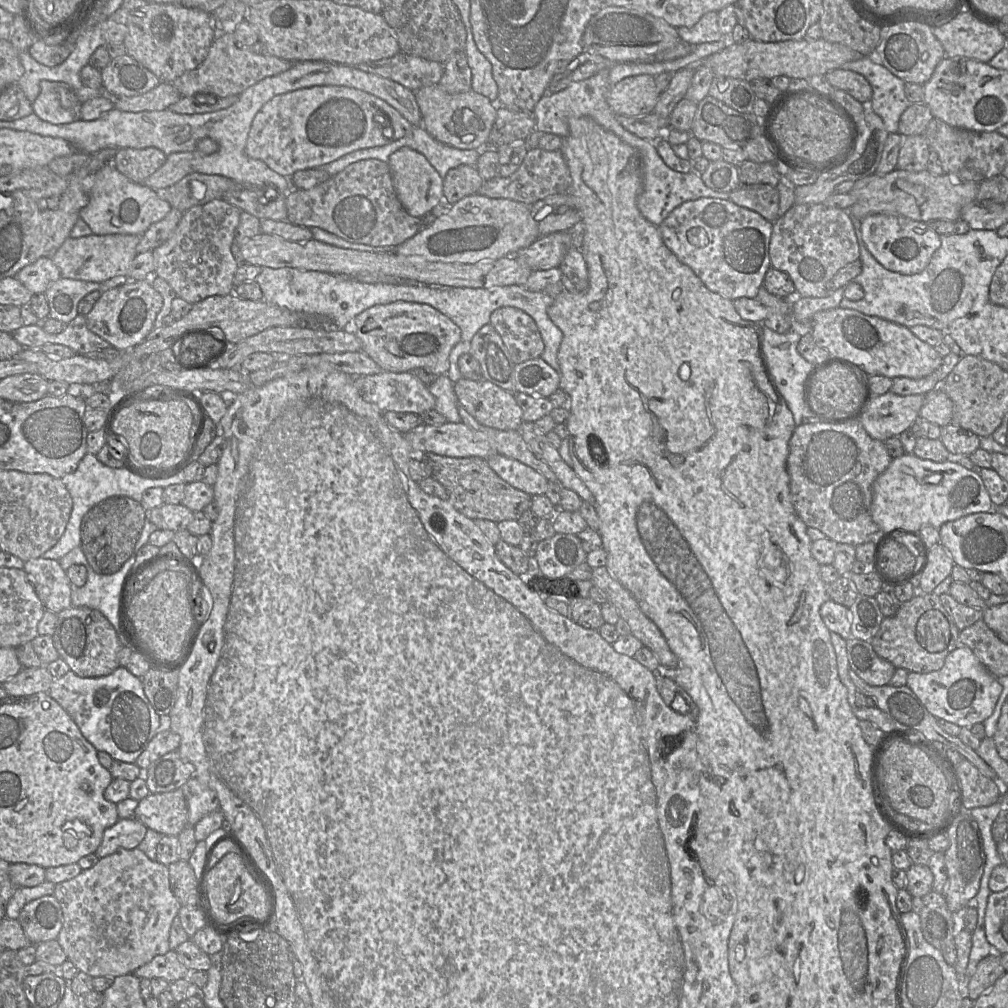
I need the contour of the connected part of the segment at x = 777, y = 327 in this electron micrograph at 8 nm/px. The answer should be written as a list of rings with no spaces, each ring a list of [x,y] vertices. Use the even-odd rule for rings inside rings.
[[[763,285],[755,299],[769,310],[767,318],[762,322],[765,327],[780,334],[790,330],[792,320],[794,319],[792,317],[791,305],[789,305],[786,299],[770,294]]]

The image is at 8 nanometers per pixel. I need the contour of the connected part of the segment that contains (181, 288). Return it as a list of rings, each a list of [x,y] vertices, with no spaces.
[[[223,199],[194,206],[183,213],[173,234],[154,249],[154,271],[183,300],[195,304],[207,297],[234,293],[233,278],[238,261],[232,254],[234,231],[241,210]]]

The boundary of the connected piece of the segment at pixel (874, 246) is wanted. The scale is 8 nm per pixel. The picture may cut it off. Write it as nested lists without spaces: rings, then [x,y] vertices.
[[[873,214],[861,221],[861,236],[867,250],[887,270],[911,275],[921,272],[941,245],[941,236],[925,222],[906,217]]]

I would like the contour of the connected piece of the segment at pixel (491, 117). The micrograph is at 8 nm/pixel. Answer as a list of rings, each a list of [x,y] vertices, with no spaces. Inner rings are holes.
[[[439,84],[422,87],[414,92],[422,115],[423,128],[431,137],[458,149],[470,150],[480,148],[484,151],[490,148],[486,143],[497,115],[494,102],[491,102],[487,97],[476,93],[472,89],[459,94],[450,94]]]

